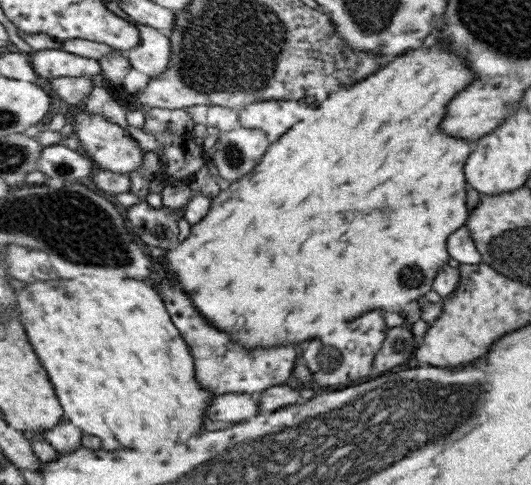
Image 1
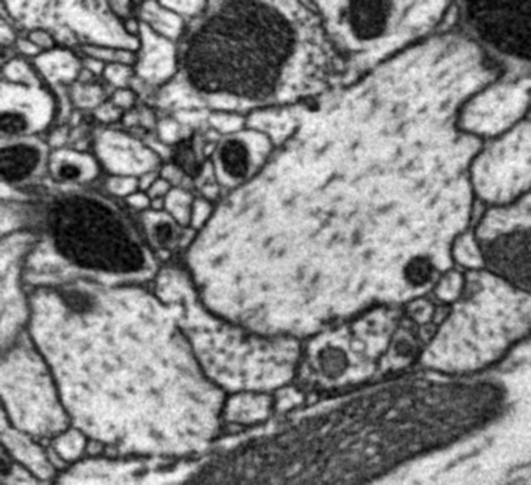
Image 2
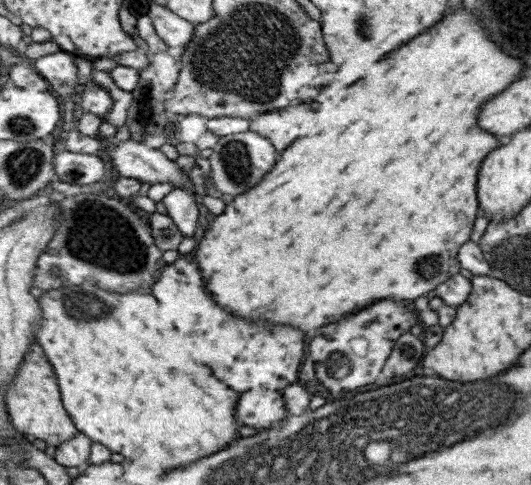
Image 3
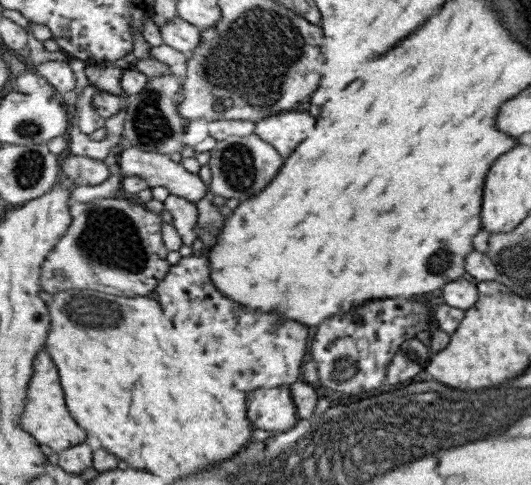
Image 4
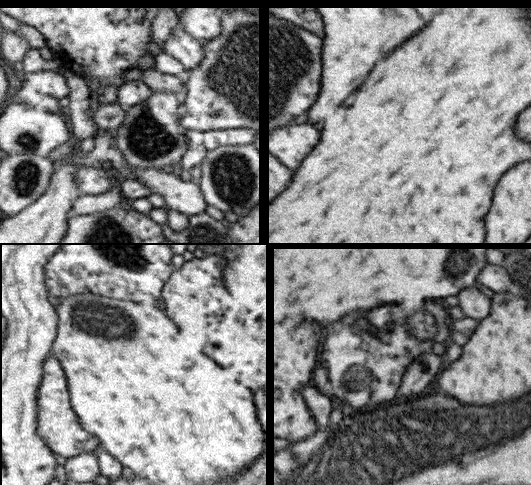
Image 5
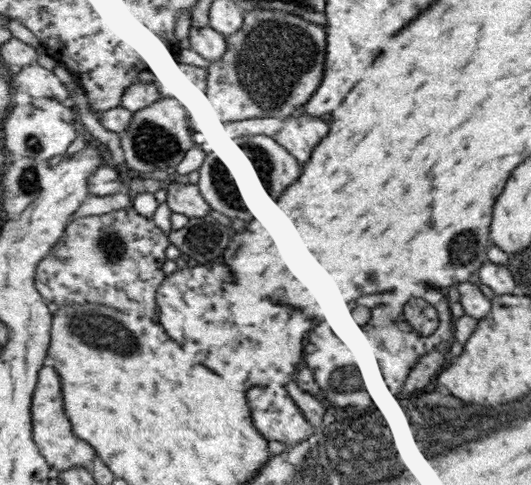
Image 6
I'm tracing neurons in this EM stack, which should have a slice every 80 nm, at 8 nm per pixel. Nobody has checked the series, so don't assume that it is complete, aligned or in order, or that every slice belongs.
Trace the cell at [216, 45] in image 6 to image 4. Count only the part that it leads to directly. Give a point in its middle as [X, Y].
[179, 34]

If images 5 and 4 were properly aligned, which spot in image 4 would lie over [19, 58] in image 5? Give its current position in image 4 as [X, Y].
[26, 51]

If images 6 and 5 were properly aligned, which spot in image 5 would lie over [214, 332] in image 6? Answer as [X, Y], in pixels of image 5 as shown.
[226, 327]

